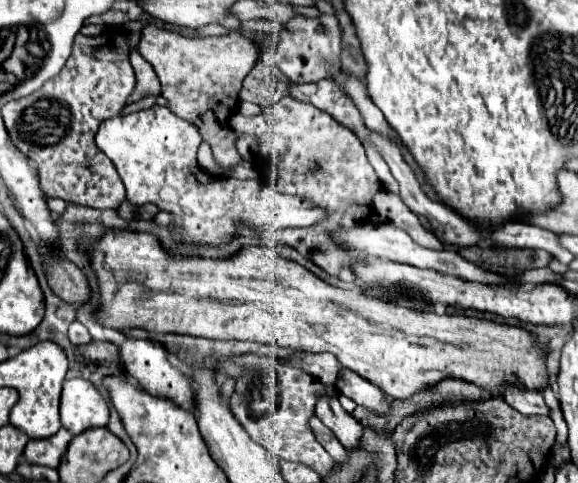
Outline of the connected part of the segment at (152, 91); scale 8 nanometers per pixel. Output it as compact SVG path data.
M132 51L130 61L132 61L132 67L134 67L134 71L136 71L136 89L134 89L132 95L128 97L126 105L136 103L136 101L140 101L140 99L144 99L144 97L150 97L150 95L156 97L156 95L160 93L160 81L158 81L158 77L156 77L152 65L146 63L146 61L140 57L138 51Z

